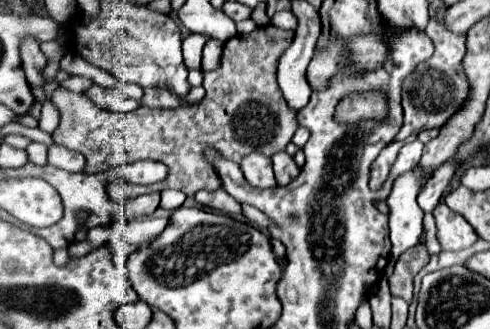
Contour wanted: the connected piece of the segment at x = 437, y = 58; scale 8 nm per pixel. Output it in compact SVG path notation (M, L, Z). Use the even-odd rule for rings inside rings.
M429 21L425 33L433 39L435 43L435 53L431 59L425 63L417 65L417 69L403 81L403 111L405 111L405 123L401 131L397 133L395 141L403 141L409 135L417 135L425 129L441 127L467 99L467 81L461 69L461 59L465 55L465 35L455 35L445 29L441 21ZM417 97L425 97L427 107L417 103Z

